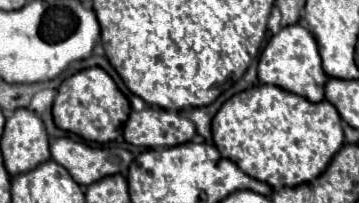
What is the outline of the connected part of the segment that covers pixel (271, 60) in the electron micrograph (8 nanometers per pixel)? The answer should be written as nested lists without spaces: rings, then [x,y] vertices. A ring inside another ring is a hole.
[[[301,24],[281,28],[265,46],[259,58],[259,84],[273,84],[287,92],[299,94],[309,102],[321,102],[325,98],[327,76],[321,68],[321,56],[317,52],[317,42],[311,32]]]

